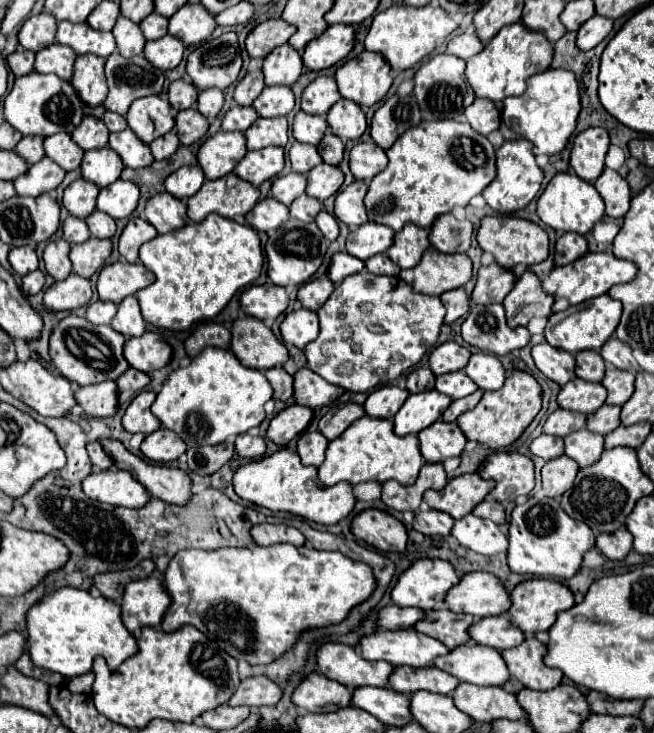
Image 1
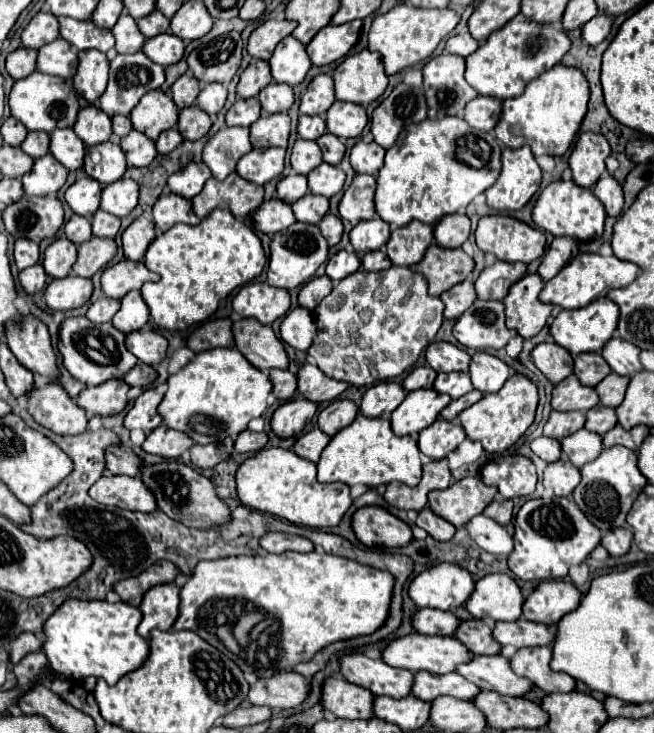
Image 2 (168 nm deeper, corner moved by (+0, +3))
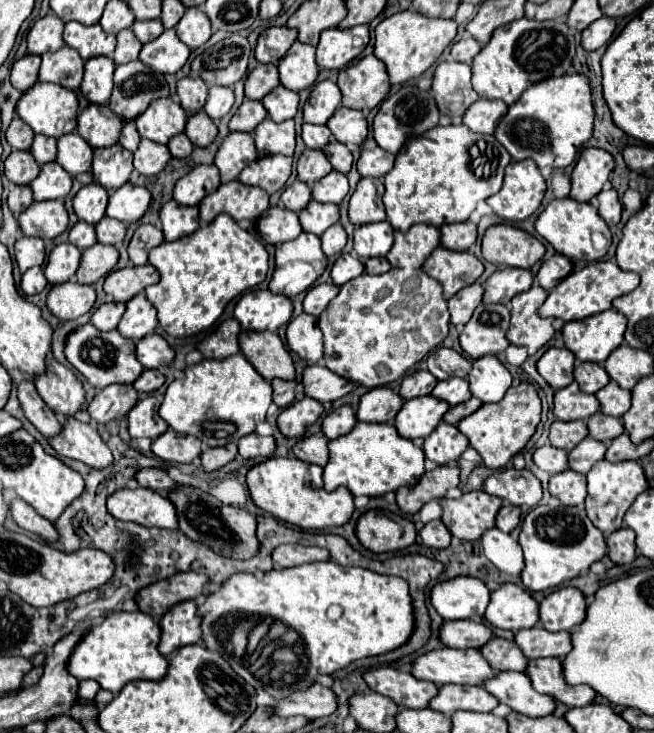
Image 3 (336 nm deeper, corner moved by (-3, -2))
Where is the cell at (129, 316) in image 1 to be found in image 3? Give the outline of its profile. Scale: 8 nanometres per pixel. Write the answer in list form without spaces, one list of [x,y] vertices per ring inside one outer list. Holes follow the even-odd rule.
[[[139,293],[139,295],[135,295],[133,299],[127,301],[127,309],[125,309],[117,329],[127,339],[139,341],[147,333],[153,333],[155,325],[157,325],[155,307],[147,301],[145,293]]]

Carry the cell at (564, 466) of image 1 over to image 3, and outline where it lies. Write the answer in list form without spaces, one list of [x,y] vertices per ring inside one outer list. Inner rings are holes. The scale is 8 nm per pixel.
[[[571,469],[553,473],[549,479],[549,493],[557,497],[563,505],[581,505],[587,495],[585,475]]]

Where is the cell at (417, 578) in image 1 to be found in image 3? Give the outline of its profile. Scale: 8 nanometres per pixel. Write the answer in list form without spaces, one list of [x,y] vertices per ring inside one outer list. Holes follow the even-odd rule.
[[[455,577],[433,585],[431,605],[445,619],[469,619],[471,615],[483,617],[489,603],[489,589],[481,579]]]

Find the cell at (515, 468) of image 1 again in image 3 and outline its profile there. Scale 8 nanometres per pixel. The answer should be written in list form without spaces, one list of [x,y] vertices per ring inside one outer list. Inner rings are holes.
[[[499,469],[491,477],[485,479],[483,489],[489,495],[507,499],[511,505],[517,507],[537,507],[541,501],[541,483],[539,479],[527,469]]]

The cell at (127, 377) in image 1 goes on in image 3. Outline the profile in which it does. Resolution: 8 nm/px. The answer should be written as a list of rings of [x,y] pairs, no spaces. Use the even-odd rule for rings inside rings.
[[[145,369],[145,371],[141,373],[141,377],[135,379],[133,387],[135,387],[139,393],[153,393],[153,391],[157,391],[163,383],[165,383],[165,377],[163,377],[161,371],[157,371],[157,369]]]

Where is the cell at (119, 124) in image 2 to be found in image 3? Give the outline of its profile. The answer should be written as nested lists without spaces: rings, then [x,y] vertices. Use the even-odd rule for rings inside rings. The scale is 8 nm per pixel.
[[[125,121],[125,125],[123,125],[123,131],[121,131],[121,135],[119,135],[119,143],[125,147],[125,149],[129,149],[129,151],[135,151],[137,149],[137,145],[139,145],[139,133],[137,133],[137,129],[135,129],[135,121]]]

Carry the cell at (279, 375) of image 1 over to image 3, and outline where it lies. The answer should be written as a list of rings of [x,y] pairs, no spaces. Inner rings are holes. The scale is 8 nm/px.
[[[273,379],[273,403],[281,409],[289,407],[295,399],[295,381],[285,381],[285,379]]]

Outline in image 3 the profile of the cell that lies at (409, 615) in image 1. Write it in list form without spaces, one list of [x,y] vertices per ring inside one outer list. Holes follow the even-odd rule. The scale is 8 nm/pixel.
[[[459,619],[459,621],[443,621],[439,627],[439,639],[447,647],[455,649],[479,649],[493,637],[491,629],[483,623]]]

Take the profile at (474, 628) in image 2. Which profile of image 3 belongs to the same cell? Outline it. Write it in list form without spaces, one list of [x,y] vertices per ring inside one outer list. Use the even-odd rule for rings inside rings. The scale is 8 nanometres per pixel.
[[[493,637],[479,651],[495,671],[525,671],[527,667],[527,659],[513,641]]]

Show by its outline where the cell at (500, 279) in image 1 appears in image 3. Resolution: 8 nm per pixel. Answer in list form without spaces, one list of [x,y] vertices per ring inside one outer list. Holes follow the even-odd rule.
[[[515,267],[499,269],[485,281],[483,303],[509,305],[511,297],[527,291],[531,283],[533,283],[533,275],[529,269],[515,269]]]

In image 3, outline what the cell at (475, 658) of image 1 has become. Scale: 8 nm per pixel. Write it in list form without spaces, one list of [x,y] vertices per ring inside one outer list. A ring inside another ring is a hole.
[[[497,671],[483,683],[483,687],[495,695],[499,703],[505,703],[527,717],[545,717],[555,709],[553,697],[533,691],[529,677],[519,671]]]

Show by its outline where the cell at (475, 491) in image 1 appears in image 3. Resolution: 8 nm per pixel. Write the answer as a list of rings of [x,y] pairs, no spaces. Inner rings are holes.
[[[469,491],[459,499],[439,499],[443,507],[441,521],[453,537],[461,541],[477,541],[481,533],[495,525],[495,515],[501,507],[501,499],[485,491]]]

